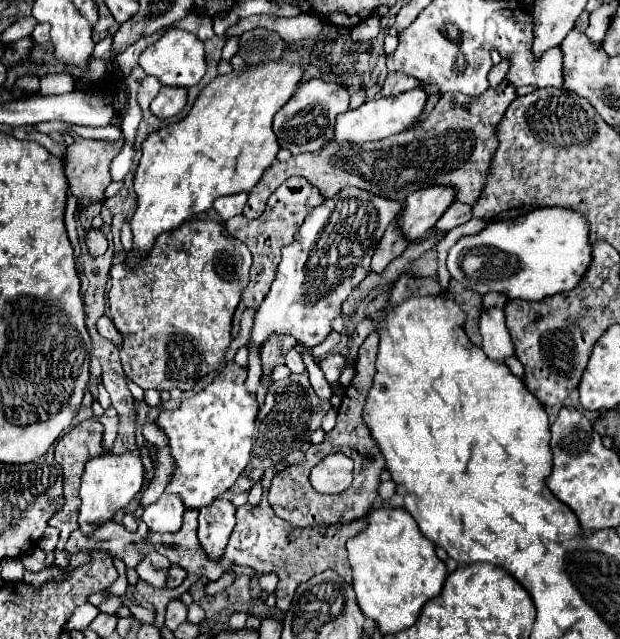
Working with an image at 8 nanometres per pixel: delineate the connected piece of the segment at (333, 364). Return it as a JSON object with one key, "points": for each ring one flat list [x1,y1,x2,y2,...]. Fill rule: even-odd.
{"points":[[328,354,322,362,320,362,320,368,322,372,326,374,326,380,330,384,336,384,340,374,342,374,342,366,344,366,344,358,340,354]]}

